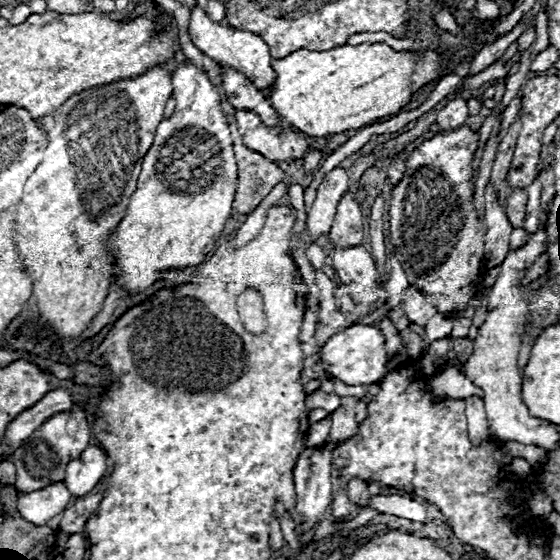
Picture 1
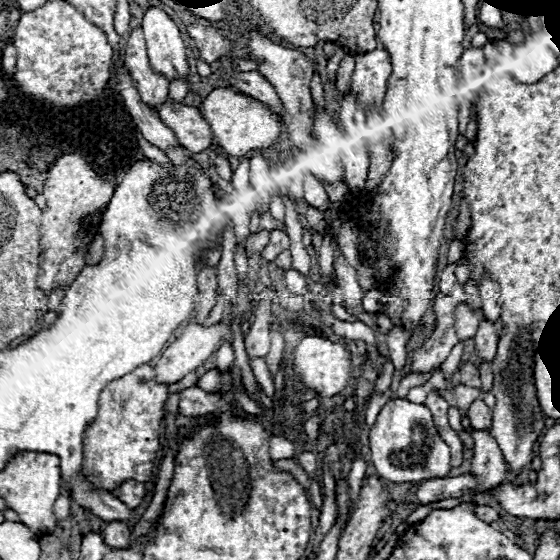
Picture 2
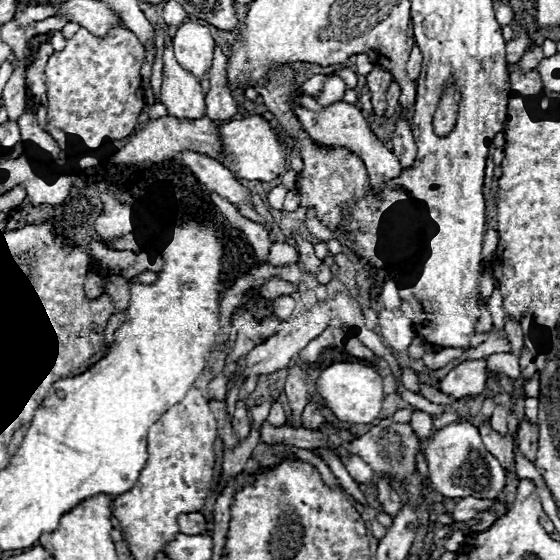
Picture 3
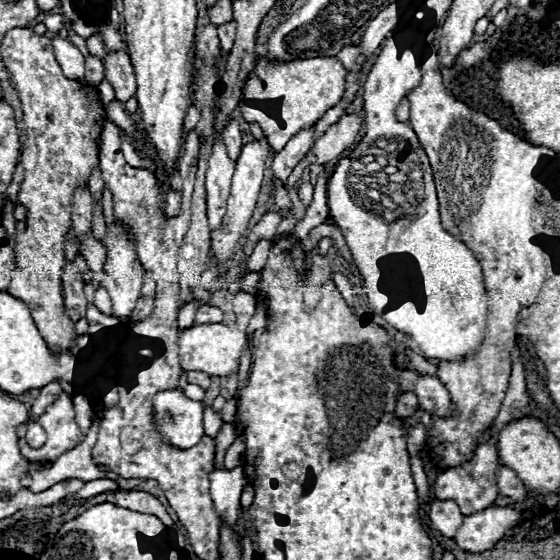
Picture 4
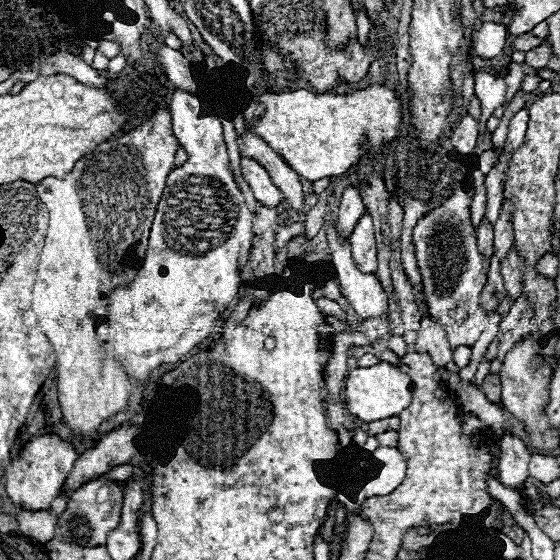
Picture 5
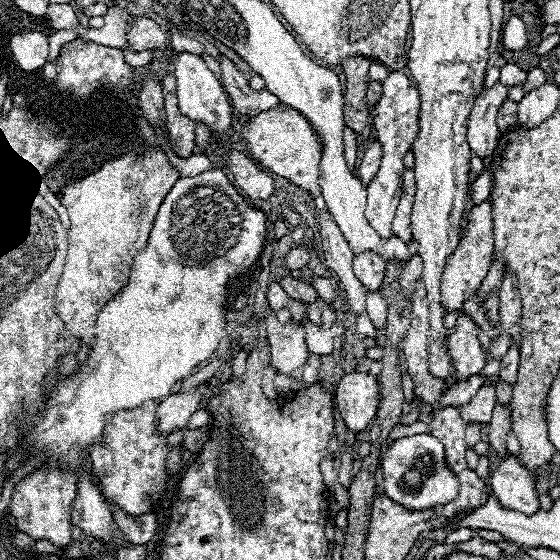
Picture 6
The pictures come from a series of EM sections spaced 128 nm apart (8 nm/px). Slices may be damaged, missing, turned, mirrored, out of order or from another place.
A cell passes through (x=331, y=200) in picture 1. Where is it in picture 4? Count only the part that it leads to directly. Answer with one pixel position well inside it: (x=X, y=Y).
(x=231, y=136)

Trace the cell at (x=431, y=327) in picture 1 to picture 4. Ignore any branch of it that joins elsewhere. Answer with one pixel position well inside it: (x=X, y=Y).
(x=101, y=300)

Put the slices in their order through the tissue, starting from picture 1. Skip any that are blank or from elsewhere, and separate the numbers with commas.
1, 5, 4, 6, 2, 3

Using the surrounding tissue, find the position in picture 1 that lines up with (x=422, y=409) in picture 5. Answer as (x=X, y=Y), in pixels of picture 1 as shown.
(x=392, y=376)

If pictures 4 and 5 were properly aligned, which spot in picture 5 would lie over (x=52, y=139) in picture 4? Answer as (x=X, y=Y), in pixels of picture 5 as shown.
(x=532, y=192)

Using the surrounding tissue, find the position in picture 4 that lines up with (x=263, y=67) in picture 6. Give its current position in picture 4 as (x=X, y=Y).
(x=341, y=25)

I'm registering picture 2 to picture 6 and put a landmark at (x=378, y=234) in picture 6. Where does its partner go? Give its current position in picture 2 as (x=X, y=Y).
(x=360, y=200)

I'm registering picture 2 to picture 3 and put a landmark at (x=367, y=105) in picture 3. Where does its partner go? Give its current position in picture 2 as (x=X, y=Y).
(x=330, y=91)

